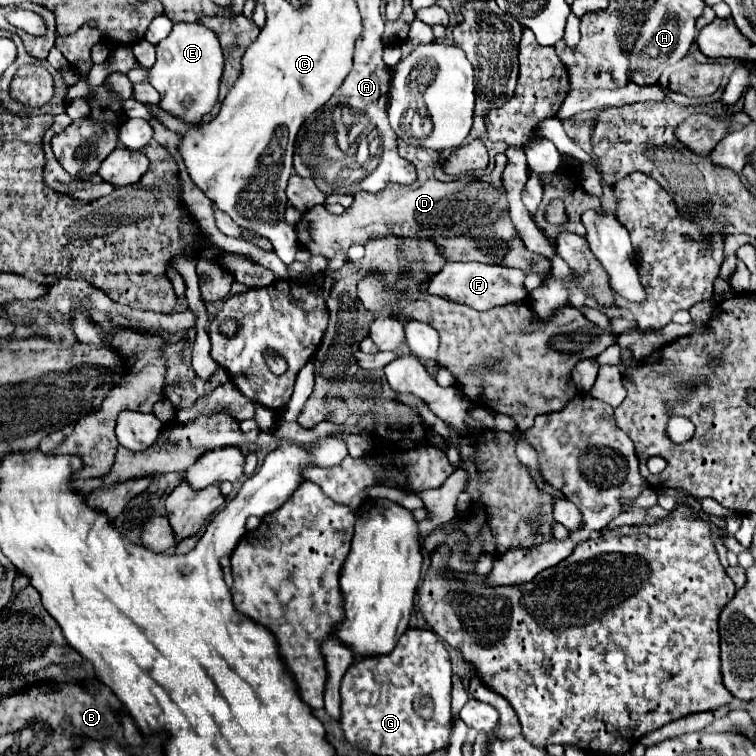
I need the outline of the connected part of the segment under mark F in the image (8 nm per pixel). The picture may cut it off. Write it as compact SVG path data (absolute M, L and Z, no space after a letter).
M446 262L444 268L432 277L427 292L444 299L466 304L474 310L490 310L502 304L512 304L516 300L526 298L526 290L522 288L524 272L514 268L504 268L496 264L480 264L480 262Z

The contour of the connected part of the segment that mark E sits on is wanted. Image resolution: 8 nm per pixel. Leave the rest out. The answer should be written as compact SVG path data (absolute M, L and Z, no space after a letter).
M174 24L168 38L158 46L158 60L148 70L148 82L160 92L158 106L188 124L200 124L218 100L218 84L224 70L224 56L216 34L202 24Z

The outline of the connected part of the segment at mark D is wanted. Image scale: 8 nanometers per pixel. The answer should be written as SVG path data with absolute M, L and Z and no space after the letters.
M418 166L418 180L414 184L388 184L376 194L356 192L352 208L348 208L340 216L330 214L324 206L314 206L306 210L296 224L296 236L300 246L306 248L310 254L322 254L326 258L332 258L338 250L348 250L352 244L366 244L384 236L410 236L426 240L426 236L434 234L466 234L474 224L482 222L484 218L490 224L502 212L508 210L506 190L500 182L494 182L494 186L488 182L484 184L486 212L482 208L482 200L478 200L474 192L482 192L480 182L474 180L474 176L460 176L458 180L438 184L434 172L430 172L430 166Z

